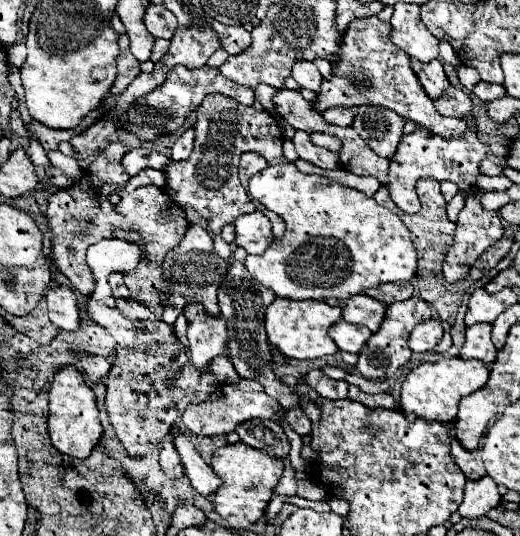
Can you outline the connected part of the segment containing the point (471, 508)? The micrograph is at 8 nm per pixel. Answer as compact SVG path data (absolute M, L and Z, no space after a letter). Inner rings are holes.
M484 476L480 480L468 480L464 488L464 500L458 508L462 516L478 518L484 516L490 508L498 506L502 496L498 494L498 486L490 476Z

